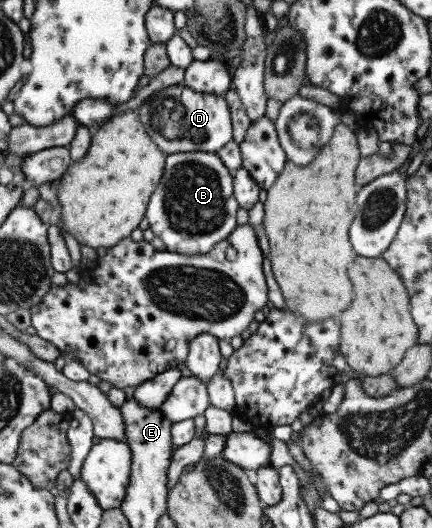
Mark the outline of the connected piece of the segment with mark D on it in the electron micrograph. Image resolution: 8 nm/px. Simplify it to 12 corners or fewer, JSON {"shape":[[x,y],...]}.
{"shape":[[177,84],[137,111],[167,155],[234,139],[224,95]]}

